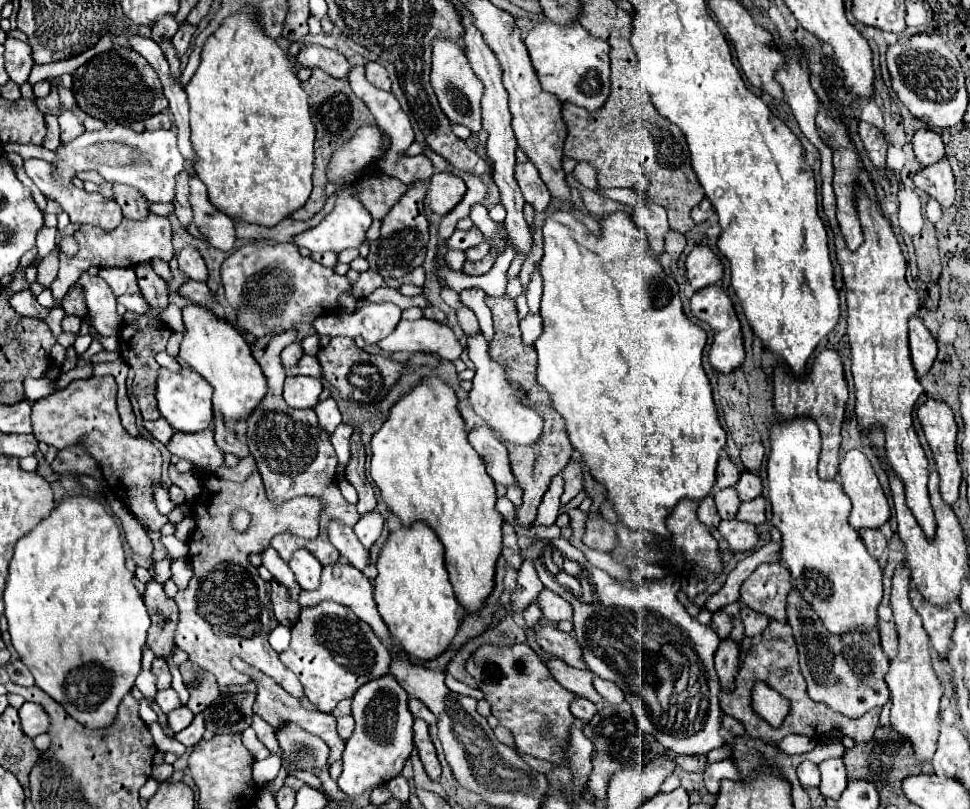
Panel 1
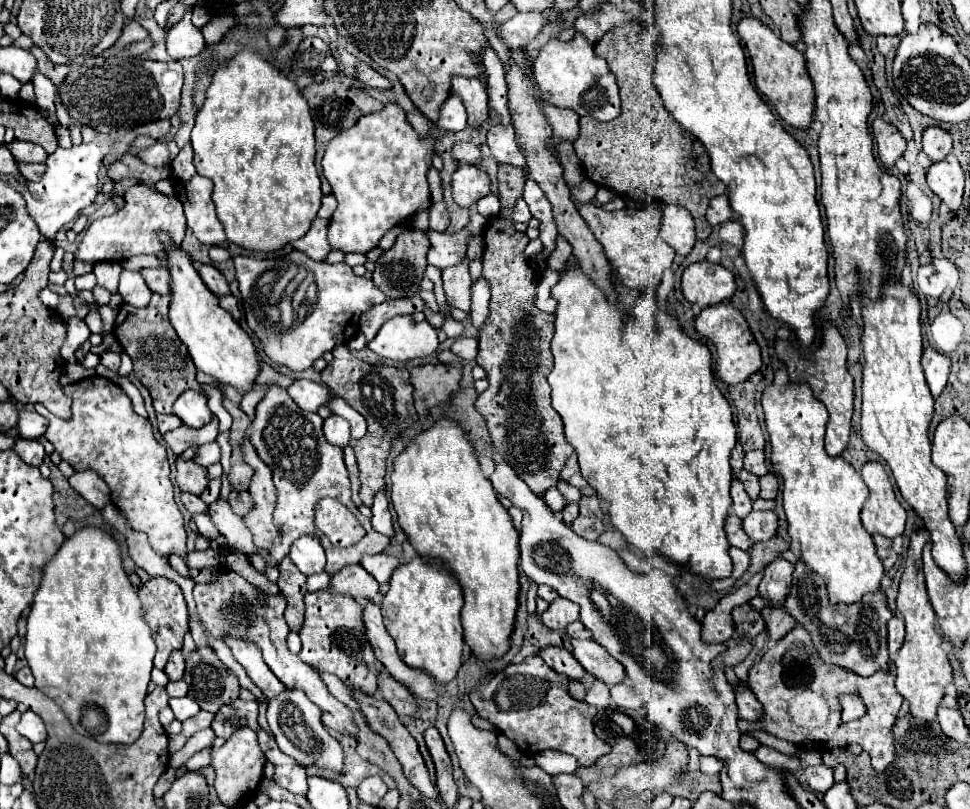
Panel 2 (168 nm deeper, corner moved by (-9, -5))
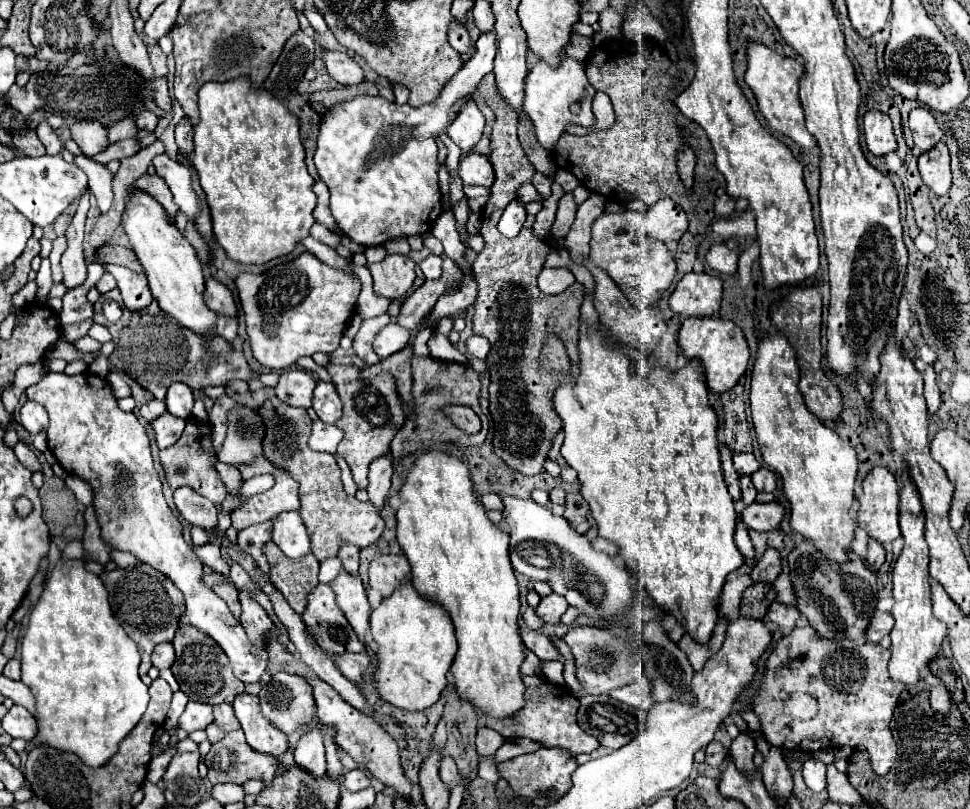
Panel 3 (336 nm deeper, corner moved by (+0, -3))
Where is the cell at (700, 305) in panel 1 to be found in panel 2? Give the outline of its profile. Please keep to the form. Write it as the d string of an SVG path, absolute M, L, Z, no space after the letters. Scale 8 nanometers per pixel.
M719 302L719 306L707 306L695 320L695 328L701 338L711 340L717 346L717 362L715 374L725 384L739 384L745 382L753 372L761 366L761 352L759 346L743 318L743 314L731 302Z

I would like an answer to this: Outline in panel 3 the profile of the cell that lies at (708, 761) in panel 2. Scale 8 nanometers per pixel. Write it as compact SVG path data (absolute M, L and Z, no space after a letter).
M712 740L708 746L706 746L706 764L714 766L714 768L720 768L728 758L728 750L722 742L718 740Z

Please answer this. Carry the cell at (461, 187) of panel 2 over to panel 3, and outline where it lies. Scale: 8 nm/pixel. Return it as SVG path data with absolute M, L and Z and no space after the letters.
M470 152L460 160L460 170L458 170L462 182L468 184L478 184L484 188L490 188L494 182L494 168L490 164L490 158L484 154Z

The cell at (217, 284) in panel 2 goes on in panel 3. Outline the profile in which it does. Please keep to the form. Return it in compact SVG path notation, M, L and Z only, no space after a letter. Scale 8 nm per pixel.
M214 278L206 282L204 302L212 312L216 312L220 316L226 316L226 318L236 318L238 316L238 310L236 310L236 304L234 304L234 298L232 298L230 290Z

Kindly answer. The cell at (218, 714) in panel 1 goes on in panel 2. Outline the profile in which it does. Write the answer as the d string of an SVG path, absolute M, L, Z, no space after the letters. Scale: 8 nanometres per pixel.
M233 700L231 704L221 706L221 710L215 714L213 718L213 732L221 738L229 738L235 730L239 728L251 728L251 730L259 730L257 724L257 716L259 716L259 704L257 700Z

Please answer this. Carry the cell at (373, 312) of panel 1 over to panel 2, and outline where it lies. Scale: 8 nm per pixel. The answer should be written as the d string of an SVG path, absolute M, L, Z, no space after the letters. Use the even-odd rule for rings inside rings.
M401 314L391 318L387 326L383 324L379 328L377 336L369 342L369 350L389 360L407 362L437 352L439 345L437 330L433 326L425 326L421 328L421 332L415 334L413 318L409 314ZM425 346L433 346L433 348L425 348Z

